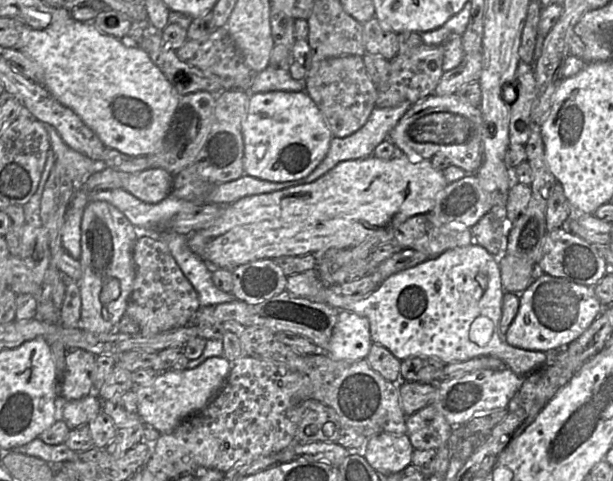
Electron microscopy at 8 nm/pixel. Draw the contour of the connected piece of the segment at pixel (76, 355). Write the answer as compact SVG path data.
M81 348L68 350L62 387L65 400L77 400L94 391L95 358Z

